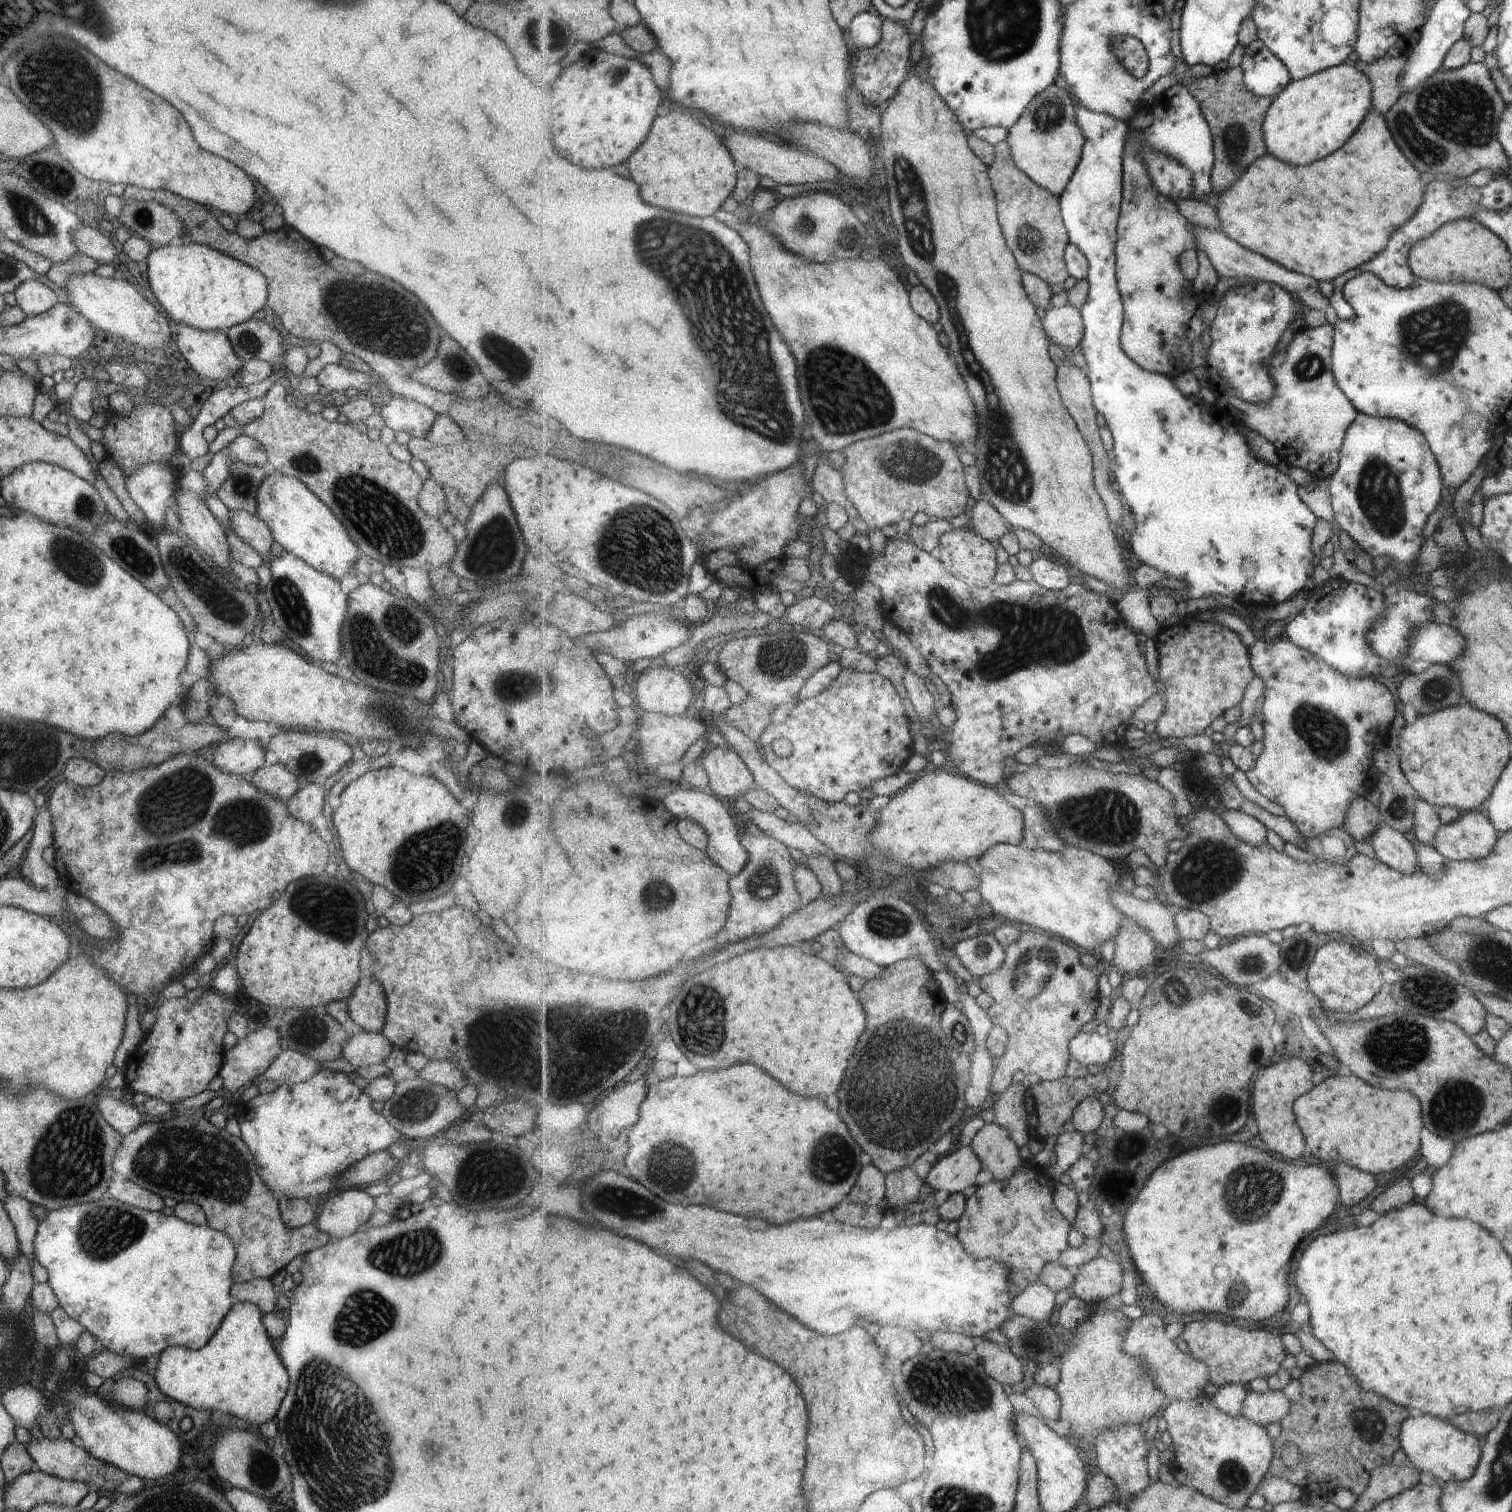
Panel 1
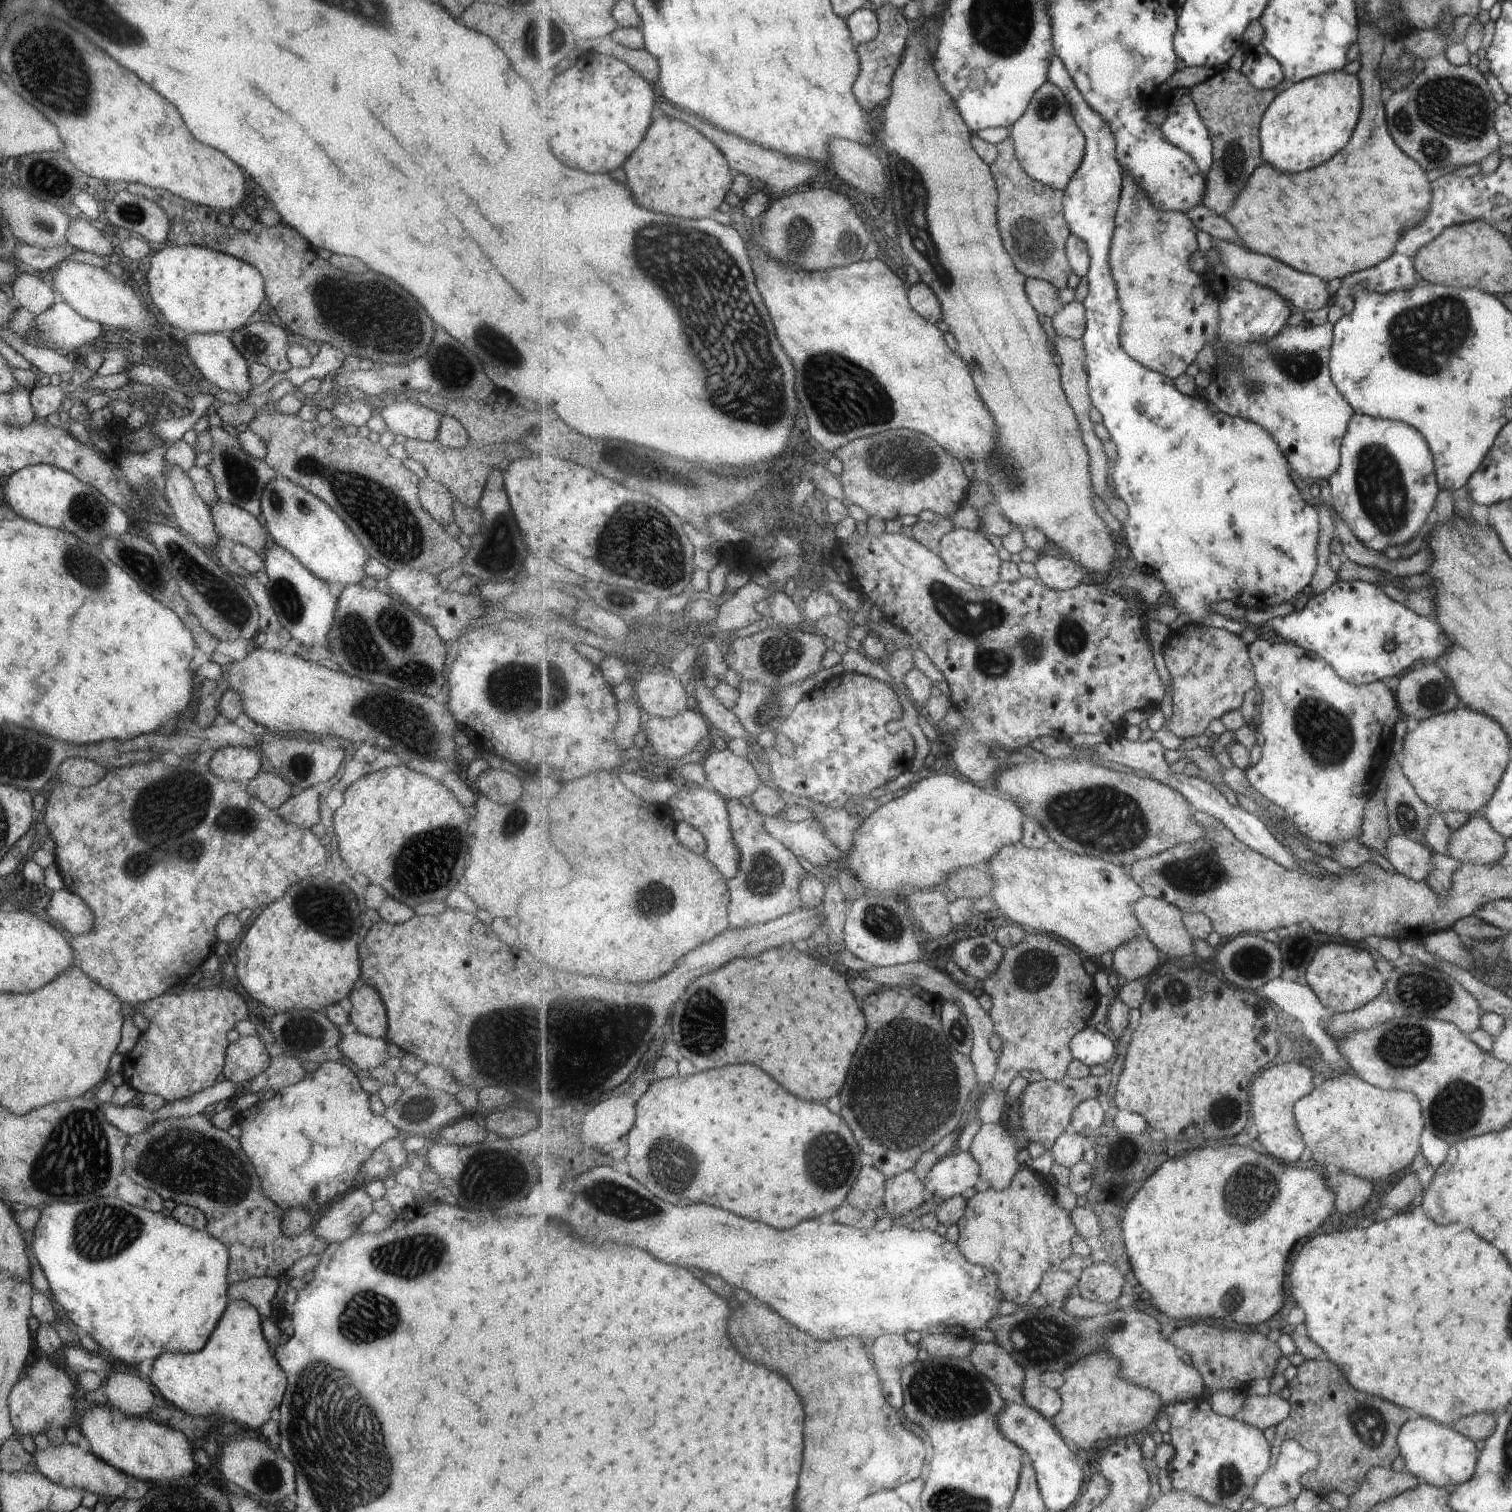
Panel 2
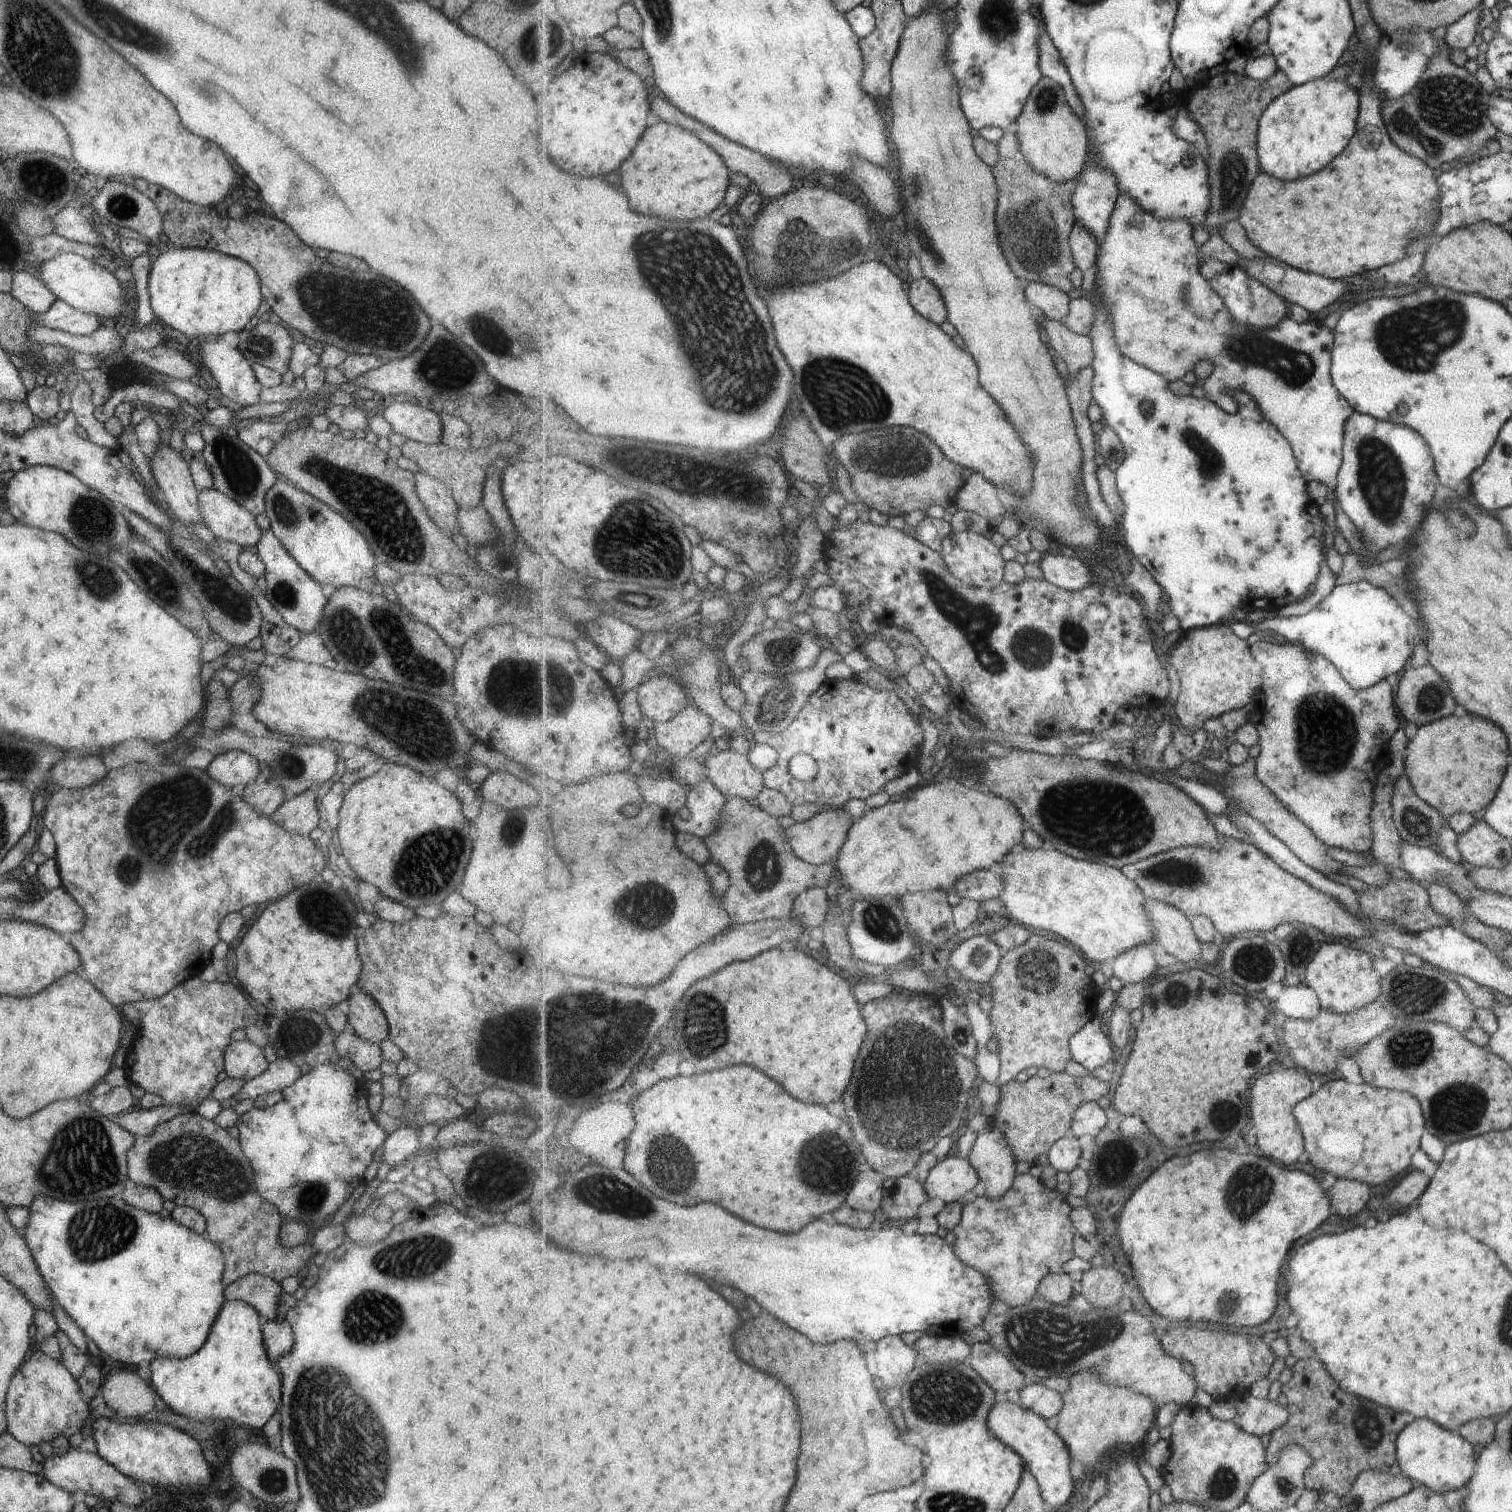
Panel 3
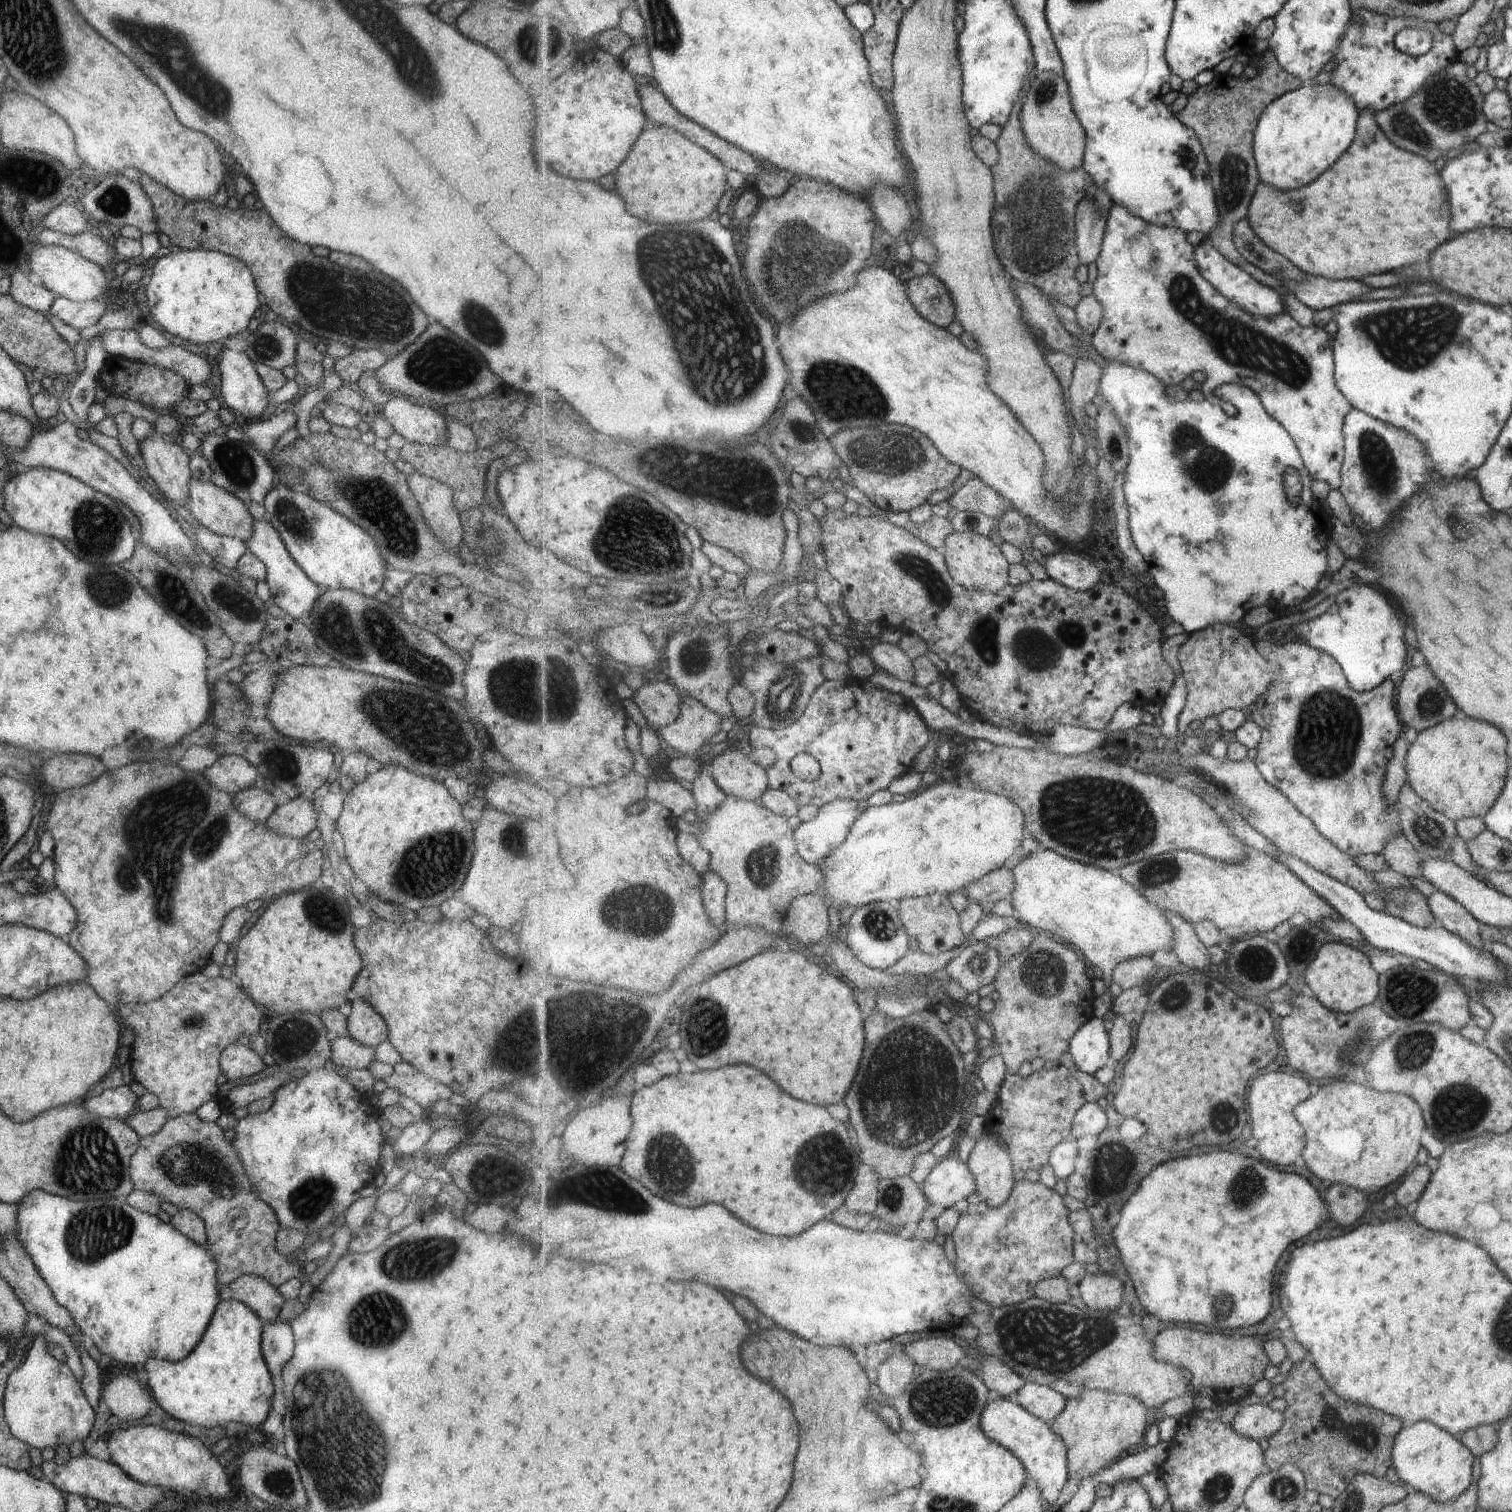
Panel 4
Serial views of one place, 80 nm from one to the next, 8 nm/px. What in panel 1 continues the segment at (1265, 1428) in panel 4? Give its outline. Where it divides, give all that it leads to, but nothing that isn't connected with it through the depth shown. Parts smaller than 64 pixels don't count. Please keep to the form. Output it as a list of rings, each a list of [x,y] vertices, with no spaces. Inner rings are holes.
[[[1282,1391],[1250,1392],[1245,1399],[1242,1415],[1263,1425],[1282,1421],[1292,1409],[1292,1402]]]

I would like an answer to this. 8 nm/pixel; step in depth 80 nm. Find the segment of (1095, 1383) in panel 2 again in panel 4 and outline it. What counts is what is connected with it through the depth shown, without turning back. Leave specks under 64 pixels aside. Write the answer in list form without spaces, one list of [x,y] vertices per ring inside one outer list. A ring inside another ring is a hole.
[[[1082,1388],[1078,1399],[1069,1399],[1065,1410],[1053,1421],[1052,1430],[1069,1446],[1069,1472],[1071,1478],[1081,1476],[1081,1483],[1100,1470],[1111,1465],[1129,1446],[1143,1440],[1151,1423],[1151,1412],[1147,1406],[1133,1395]]]

